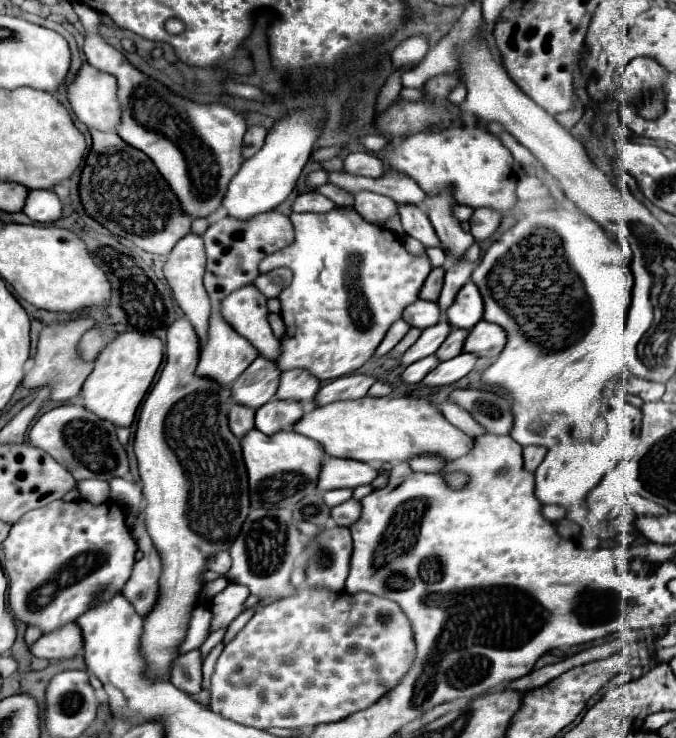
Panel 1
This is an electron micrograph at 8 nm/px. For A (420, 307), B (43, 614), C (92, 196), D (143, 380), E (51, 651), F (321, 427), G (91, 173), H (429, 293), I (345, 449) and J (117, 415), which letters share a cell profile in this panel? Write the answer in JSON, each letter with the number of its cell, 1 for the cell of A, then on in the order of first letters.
{"A":1,"B":2,"C":3,"D":4,"E":5,"F":6,"G":3,"H":7,"I":6,"J":4}

